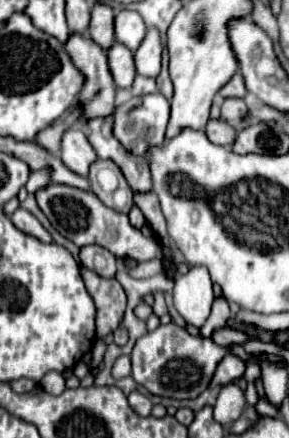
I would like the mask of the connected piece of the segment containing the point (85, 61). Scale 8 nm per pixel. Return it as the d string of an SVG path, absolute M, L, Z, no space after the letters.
M73 33L65 45L65 51L69 53L73 65L77 65L77 69L81 71L81 75L85 77L85 85L77 97L77 105L81 107L81 117L77 117L79 125L87 125L89 119L93 117L109 117L115 113L115 83L109 71L109 63L107 63L107 53L89 37L85 35L77 35Z

